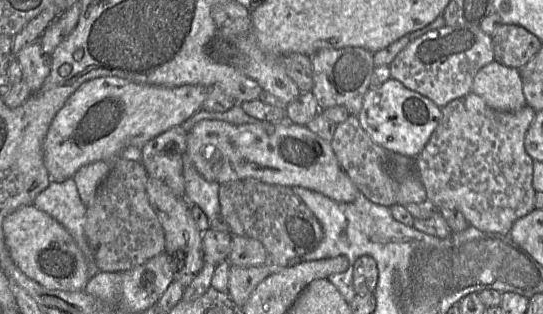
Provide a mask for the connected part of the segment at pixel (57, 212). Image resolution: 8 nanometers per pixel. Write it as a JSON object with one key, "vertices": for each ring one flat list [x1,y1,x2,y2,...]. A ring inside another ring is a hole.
{"vertices":[[74,180,51,181,32,205,53,217,73,237,87,259,91,276,91,250,84,233,87,206,80,198]]}

